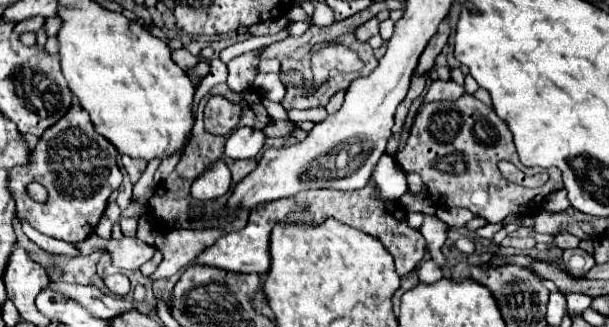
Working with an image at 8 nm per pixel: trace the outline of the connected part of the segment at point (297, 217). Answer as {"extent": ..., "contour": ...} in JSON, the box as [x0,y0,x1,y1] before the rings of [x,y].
{"extent":[196,179,426,277],"contour":[[[370,179],[366,187],[360,191],[336,191],[336,189],[308,189],[300,191],[292,197],[286,199],[276,199],[272,203],[262,203],[260,207],[254,207],[250,211],[250,223],[238,231],[238,233],[228,233],[220,237],[212,247],[204,249],[196,257],[198,263],[202,265],[212,265],[220,267],[226,271],[236,271],[236,273],[258,273],[264,277],[270,267],[270,255],[268,255],[268,243],[270,243],[270,233],[276,223],[324,223],[324,219],[336,219],[348,227],[360,229],[364,233],[370,233],[378,237],[394,255],[396,259],[396,273],[408,275],[412,269],[418,267],[418,263],[424,257],[424,247],[426,241],[418,229],[412,229],[406,221],[406,209],[402,207],[400,201],[382,201],[376,193],[376,185]]]}

